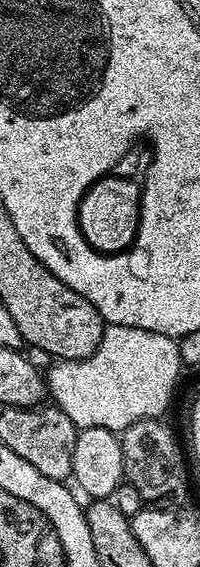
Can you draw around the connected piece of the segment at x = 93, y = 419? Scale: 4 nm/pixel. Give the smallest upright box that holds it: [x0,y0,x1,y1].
[45,323,183,434]

